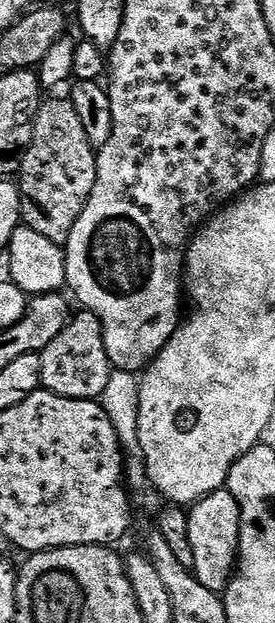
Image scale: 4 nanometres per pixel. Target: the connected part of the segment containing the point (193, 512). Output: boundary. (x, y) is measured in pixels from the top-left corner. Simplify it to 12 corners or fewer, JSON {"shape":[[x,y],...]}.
{"shape":[[223,488],[189,511],[194,579],[221,595],[238,561],[240,508]]}

